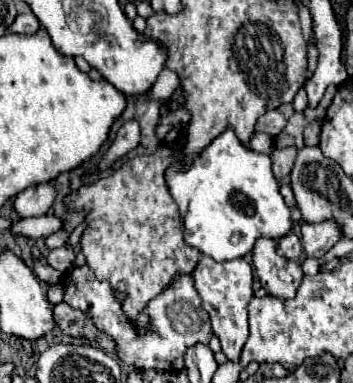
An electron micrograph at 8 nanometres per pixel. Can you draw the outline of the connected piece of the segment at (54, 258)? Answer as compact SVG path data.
M59 247L59 249L49 251L47 261L53 269L57 269L61 273L69 273L73 269L73 263L75 263L75 253L67 247Z

